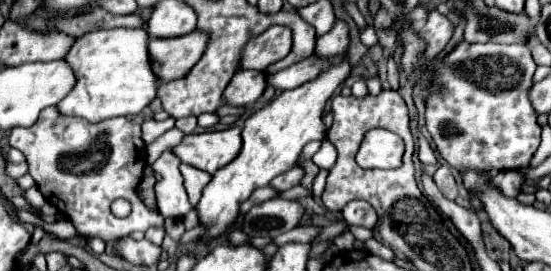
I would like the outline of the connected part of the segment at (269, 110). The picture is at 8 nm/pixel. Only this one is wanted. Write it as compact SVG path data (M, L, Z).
M341 19L335 21L329 33L315 39L315 57L319 59L335 59L339 57L339 63L333 63L327 71L321 71L315 79L309 83L303 83L297 89L283 91L273 101L269 101L265 107L255 111L251 117L245 119L243 125L243 147L237 159L233 159L227 167L217 171L211 179L211 183L203 189L203 197L197 203L199 211L199 223L207 225L209 231L205 235L205 241L223 235L237 219L239 215L239 203L245 201L257 187L267 187L269 181L285 171L289 171L299 155L301 149L309 141L321 141L325 135L323 125L323 113L325 105L335 93L339 85L343 85L351 75L351 63L349 63L349 25Z

